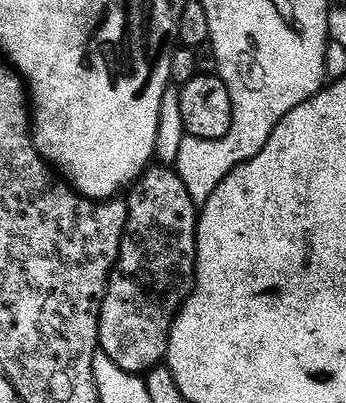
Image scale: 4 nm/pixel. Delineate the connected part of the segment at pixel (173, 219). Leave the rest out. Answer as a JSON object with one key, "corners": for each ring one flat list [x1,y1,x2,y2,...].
{"corners":[[155,164,146,170,129,190,128,219,122,233,122,246,118,261,106,285,106,295,100,301,98,319,98,343,101,352,129,373,145,375,151,369,166,361,170,346,170,329,185,300,190,296,198,264,198,214,199,206,194,204,184,179,180,179,177,168]]}

